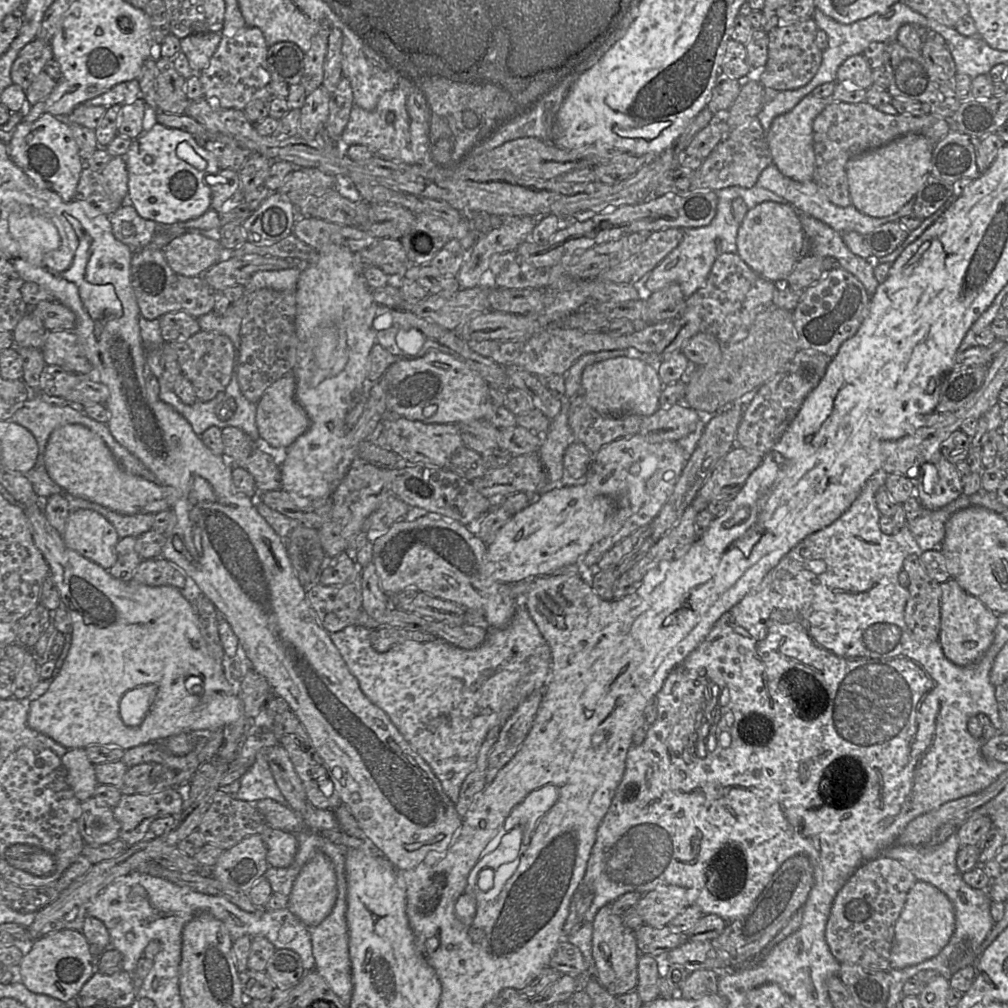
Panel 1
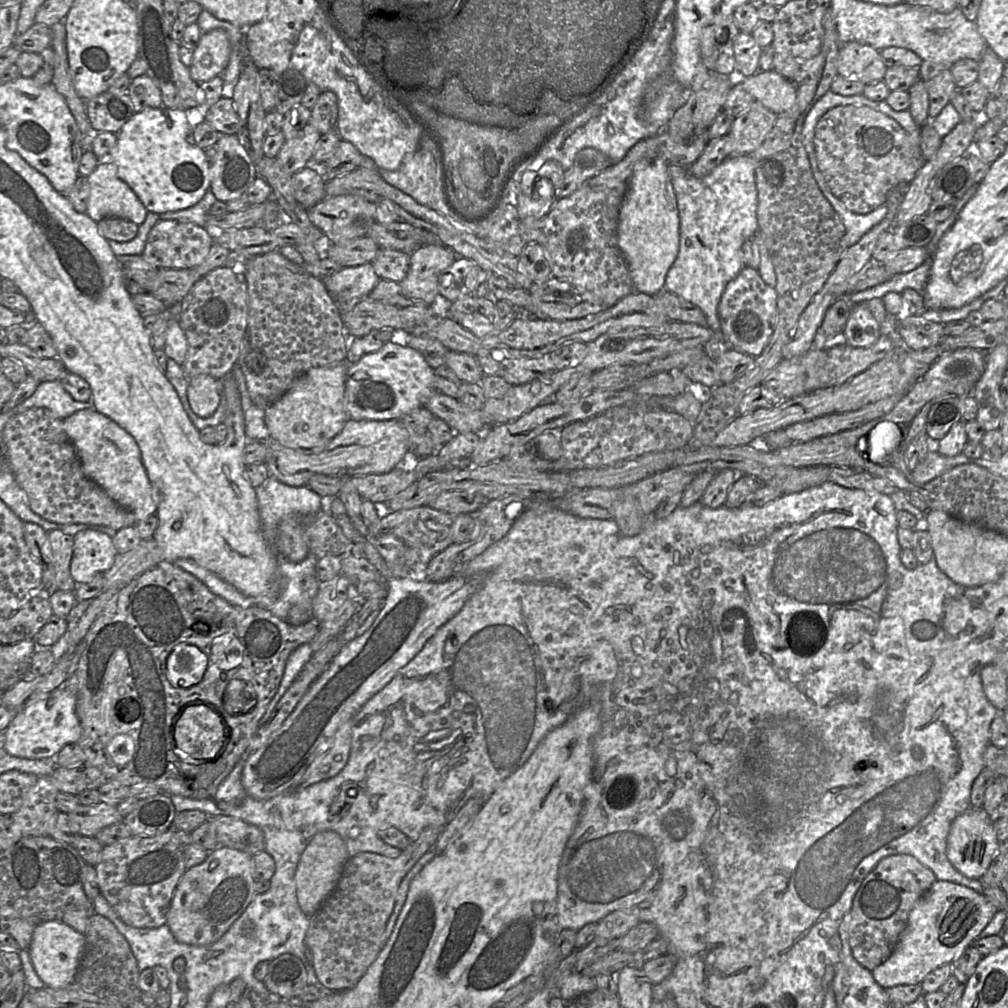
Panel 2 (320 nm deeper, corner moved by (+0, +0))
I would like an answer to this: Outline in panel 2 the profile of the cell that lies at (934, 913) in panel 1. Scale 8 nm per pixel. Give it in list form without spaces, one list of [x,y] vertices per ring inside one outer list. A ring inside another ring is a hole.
[[[937,879],[911,910],[892,954],[871,971],[873,978],[884,989],[921,984],[929,973],[952,963],[973,945],[997,911],[998,908],[984,894],[954,882]]]

